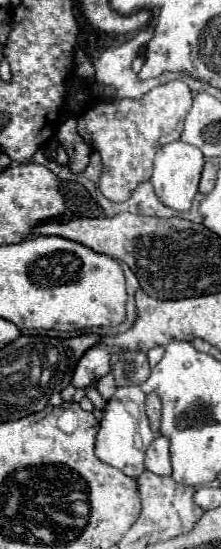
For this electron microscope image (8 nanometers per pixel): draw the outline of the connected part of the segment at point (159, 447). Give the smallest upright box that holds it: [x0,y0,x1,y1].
[145,435,171,475]

